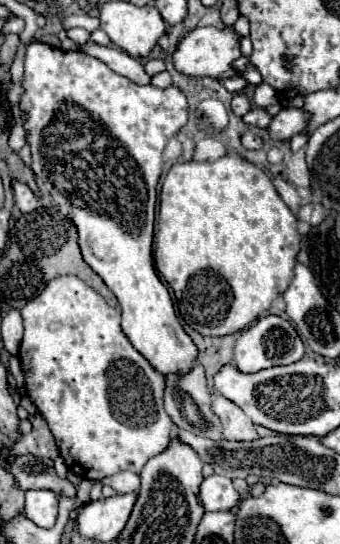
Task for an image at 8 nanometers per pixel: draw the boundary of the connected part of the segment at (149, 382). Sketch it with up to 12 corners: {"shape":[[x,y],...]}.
{"shape":[[50,281],[20,313],[26,395],[78,477],[168,447],[164,375],[119,305]]}

